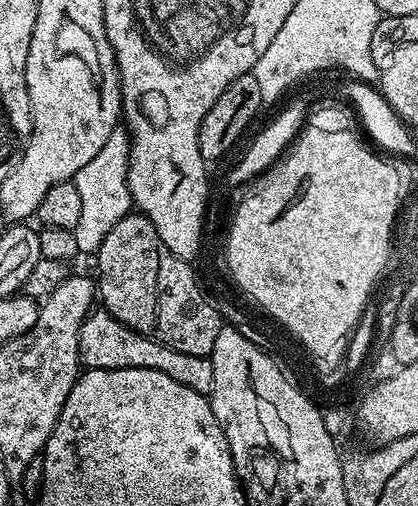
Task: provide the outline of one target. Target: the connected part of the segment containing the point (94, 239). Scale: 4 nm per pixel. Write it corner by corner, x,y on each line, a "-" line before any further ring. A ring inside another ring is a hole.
118,128
110,140
102,144
98,156
94,156
94,160
90,160
90,164
86,164
86,168
79,170
75,176
76,187
82,195
82,217
75,229
81,255
95,255
106,232
110,232
110,228
114,228
114,224
118,224
118,220
122,220
133,209
132,193
128,187
128,157
131,147
127,129

